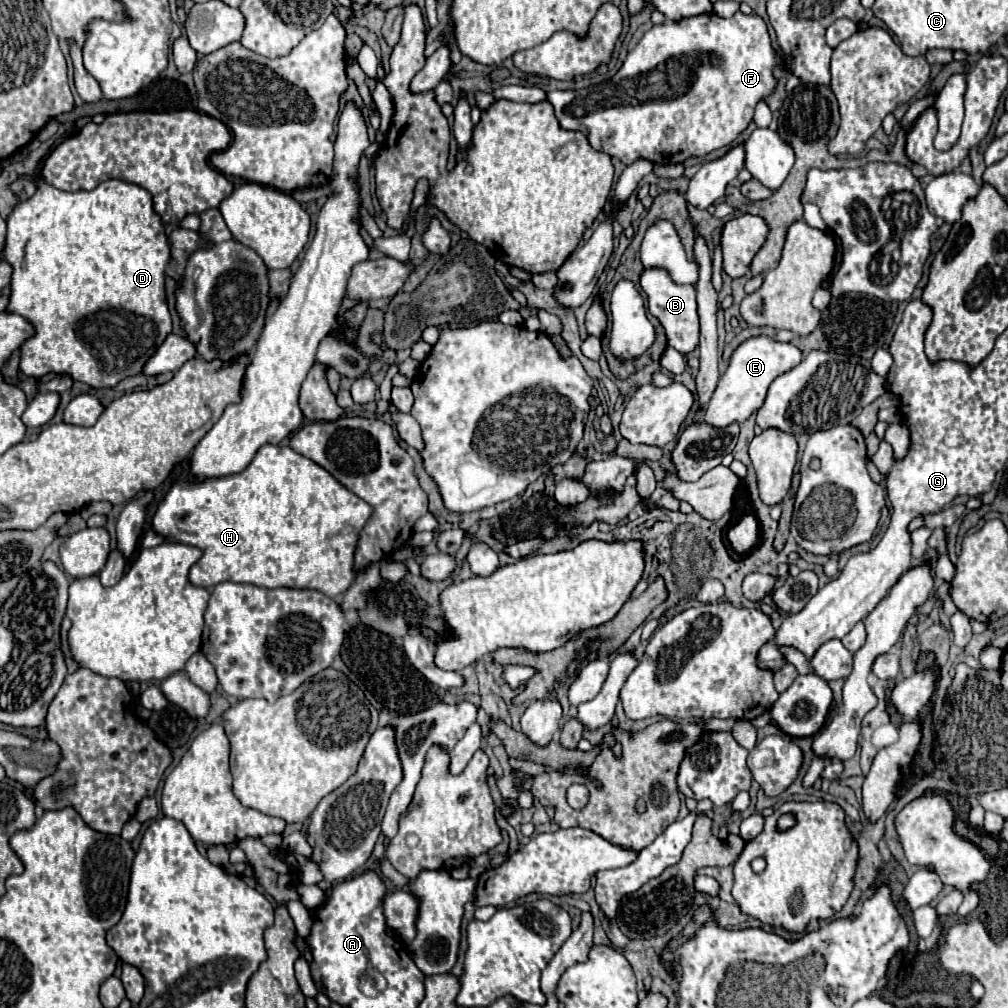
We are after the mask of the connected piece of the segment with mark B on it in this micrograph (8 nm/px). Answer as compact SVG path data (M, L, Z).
M646 268L640 274L640 286L648 296L648 310L656 316L668 336L668 344L680 354L690 354L698 346L698 314L696 314L696 288L688 284L672 282L672 276L664 268Z

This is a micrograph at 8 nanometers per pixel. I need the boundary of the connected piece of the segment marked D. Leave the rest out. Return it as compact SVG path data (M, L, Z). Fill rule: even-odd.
M106 180L92 192L64 192L42 184L32 198L12 210L6 224L4 260L14 268L8 310L26 316L36 328L36 336L20 348L20 370L34 378L48 372L66 374L92 388L114 388L124 378L140 374L144 362L172 332L164 284L168 236L152 206L152 194L124 180Z

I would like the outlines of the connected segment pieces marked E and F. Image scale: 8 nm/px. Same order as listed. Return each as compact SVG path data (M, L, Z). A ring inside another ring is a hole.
M768 336L748 338L734 350L728 362L728 370L720 376L716 392L706 408L704 420L716 428L724 428L732 422L744 422L752 412L756 412L762 406L768 386L784 372L796 368L802 362L802 358L804 354L794 344L778 342Z
M710 12L652 26L636 48L628 52L618 70L618 80L606 80L582 90L554 90L548 92L546 98L556 110L560 128L582 132L594 150L606 152L626 166L640 158L652 164L678 164L690 156L706 156L730 144L750 124L756 102L774 90L774 64L776 54L760 16L736 12L732 18L720 18Z

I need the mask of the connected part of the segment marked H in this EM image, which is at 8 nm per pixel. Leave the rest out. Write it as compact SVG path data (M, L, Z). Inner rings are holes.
M266 444L262 446L254 460L250 462L250 466L240 472L240 474L232 474L226 478L212 478L212 480L204 480L204 482L182 482L182 484L174 484L170 488L170 492L166 494L164 502L158 506L154 520L152 520L152 528L166 536L168 542L182 542L182 544L190 544L190 546L198 546L204 554L202 558L190 568L190 582L202 588L212 588L220 582L246 582L246 584L254 584L260 588L298 588L298 590L320 590L322 594L336 598L338 594L344 594L356 572L352 570L354 566L354 552L356 552L356 542L360 540L360 530L368 524L368 518L372 516L372 506L368 506L362 498L358 498L356 494L352 494L350 490L344 490L344 486L340 486L340 482L336 482L336 478L332 478L332 474L328 474L328 470L324 470L322 466L318 466L316 462L312 462L310 458L304 458L302 454L296 454L290 446L272 446Z

